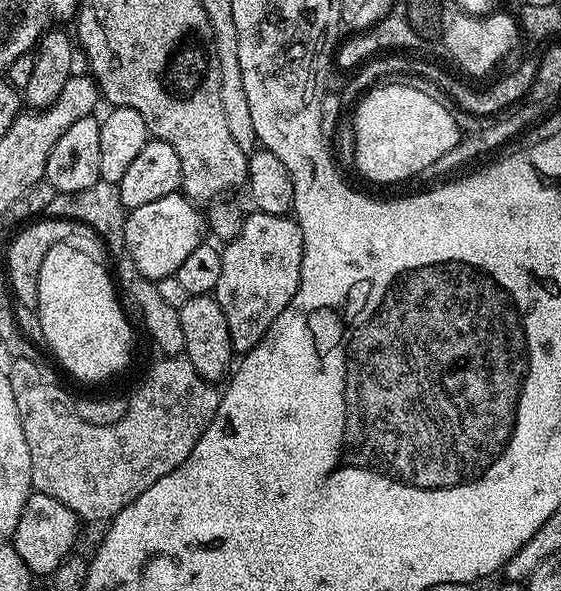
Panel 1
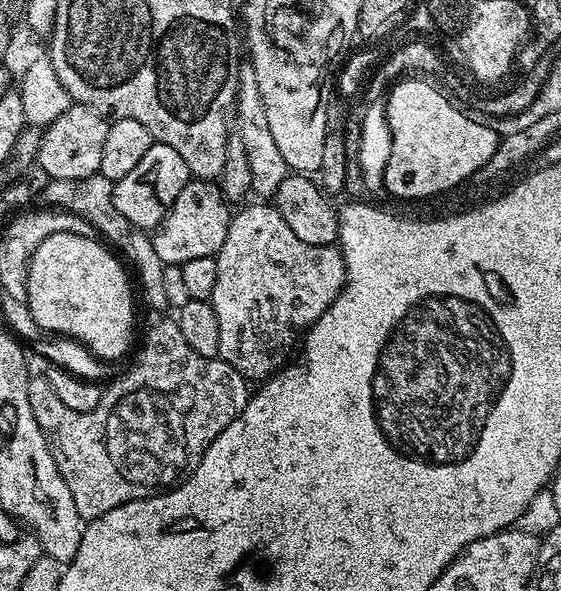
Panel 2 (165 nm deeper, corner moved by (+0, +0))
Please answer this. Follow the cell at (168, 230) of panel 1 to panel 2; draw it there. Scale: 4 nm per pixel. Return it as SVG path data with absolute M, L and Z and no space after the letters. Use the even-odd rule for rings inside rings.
M189 179L188 185L169 206L163 222L151 233L155 253L165 266L185 264L190 258L215 256L222 242L226 242L226 230L230 219L229 201L224 199L219 183L210 180Z

